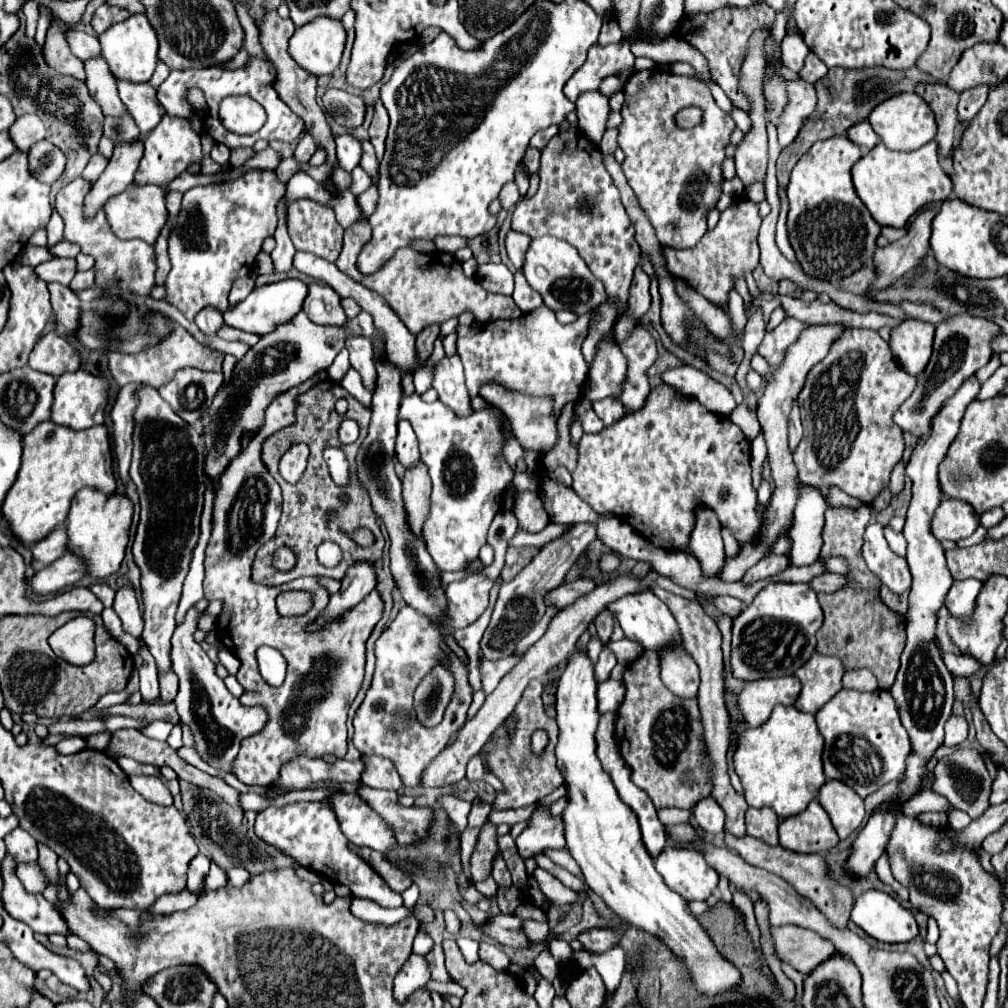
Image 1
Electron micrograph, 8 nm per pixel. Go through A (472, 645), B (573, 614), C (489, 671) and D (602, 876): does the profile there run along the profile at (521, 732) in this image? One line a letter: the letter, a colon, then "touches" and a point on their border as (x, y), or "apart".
A: apart
B: touches (525, 689)
C: apart
D: touches (554, 752)

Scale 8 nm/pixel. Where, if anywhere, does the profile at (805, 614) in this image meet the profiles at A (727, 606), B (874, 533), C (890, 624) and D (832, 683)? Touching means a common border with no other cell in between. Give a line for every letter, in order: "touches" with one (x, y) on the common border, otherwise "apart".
A: touches (739, 612)
B: apart
C: touches (822, 621)
D: touches (805, 662)

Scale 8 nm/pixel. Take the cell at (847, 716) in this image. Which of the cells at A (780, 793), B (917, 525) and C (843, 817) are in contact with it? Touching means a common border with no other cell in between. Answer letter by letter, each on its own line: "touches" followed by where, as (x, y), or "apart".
A: touches (823, 746)
B: touches (905, 729)
C: touches (849, 786)

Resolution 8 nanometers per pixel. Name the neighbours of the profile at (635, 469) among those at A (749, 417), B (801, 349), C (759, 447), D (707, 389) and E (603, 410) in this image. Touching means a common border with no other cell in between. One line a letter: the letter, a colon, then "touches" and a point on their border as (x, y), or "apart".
A: touches (739, 428)
B: touches (759, 529)
C: touches (751, 467)
D: touches (695, 400)
E: touches (617, 421)

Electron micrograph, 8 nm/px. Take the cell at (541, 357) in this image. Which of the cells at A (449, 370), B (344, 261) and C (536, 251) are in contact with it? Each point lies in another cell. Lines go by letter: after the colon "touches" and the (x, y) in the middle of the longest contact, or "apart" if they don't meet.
A: touches (464, 374)
B: touches (503, 318)
C: touches (549, 308)

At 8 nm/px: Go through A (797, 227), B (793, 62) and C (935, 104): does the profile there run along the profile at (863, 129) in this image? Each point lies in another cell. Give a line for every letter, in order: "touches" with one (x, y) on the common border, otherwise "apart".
A: touches (855, 143)
B: apart
C: apart

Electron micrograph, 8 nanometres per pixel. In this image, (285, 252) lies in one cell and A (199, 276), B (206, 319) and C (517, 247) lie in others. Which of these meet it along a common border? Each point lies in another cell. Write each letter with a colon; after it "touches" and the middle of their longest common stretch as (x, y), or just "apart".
A: touches (277, 216)
B: apart
C: apart

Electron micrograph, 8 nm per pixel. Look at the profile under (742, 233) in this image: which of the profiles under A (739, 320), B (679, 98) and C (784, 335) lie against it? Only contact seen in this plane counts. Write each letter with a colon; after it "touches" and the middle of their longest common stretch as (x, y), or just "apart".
A: touches (728, 294)
B: touches (697, 243)
C: apart

